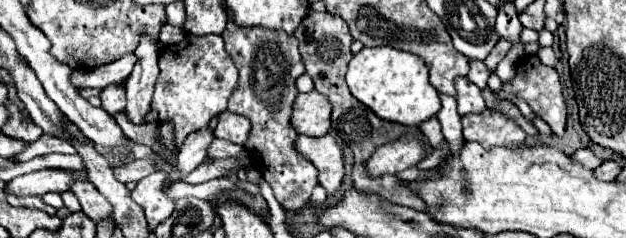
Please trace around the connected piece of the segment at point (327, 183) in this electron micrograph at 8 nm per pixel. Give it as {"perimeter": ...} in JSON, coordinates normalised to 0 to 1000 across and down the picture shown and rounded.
{"perimeter":[[[522,563],[513,580],[494,580],[494,571],[478,571],[471,588],[471,630],[478,655],[490,664],[510,723],[510,773],[519,782],[526,815],[532,815],[545,756],[548,756],[548,664],[545,664],[545,622],[538,597]]]}

